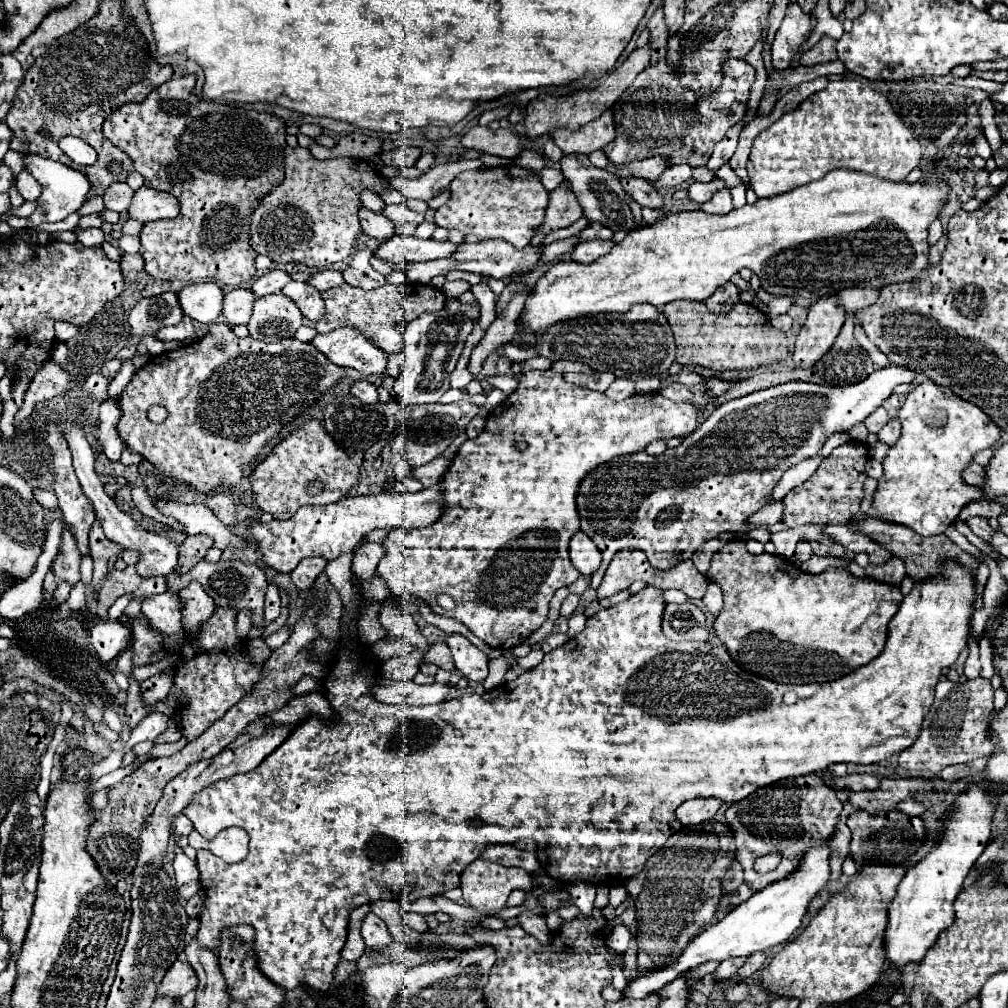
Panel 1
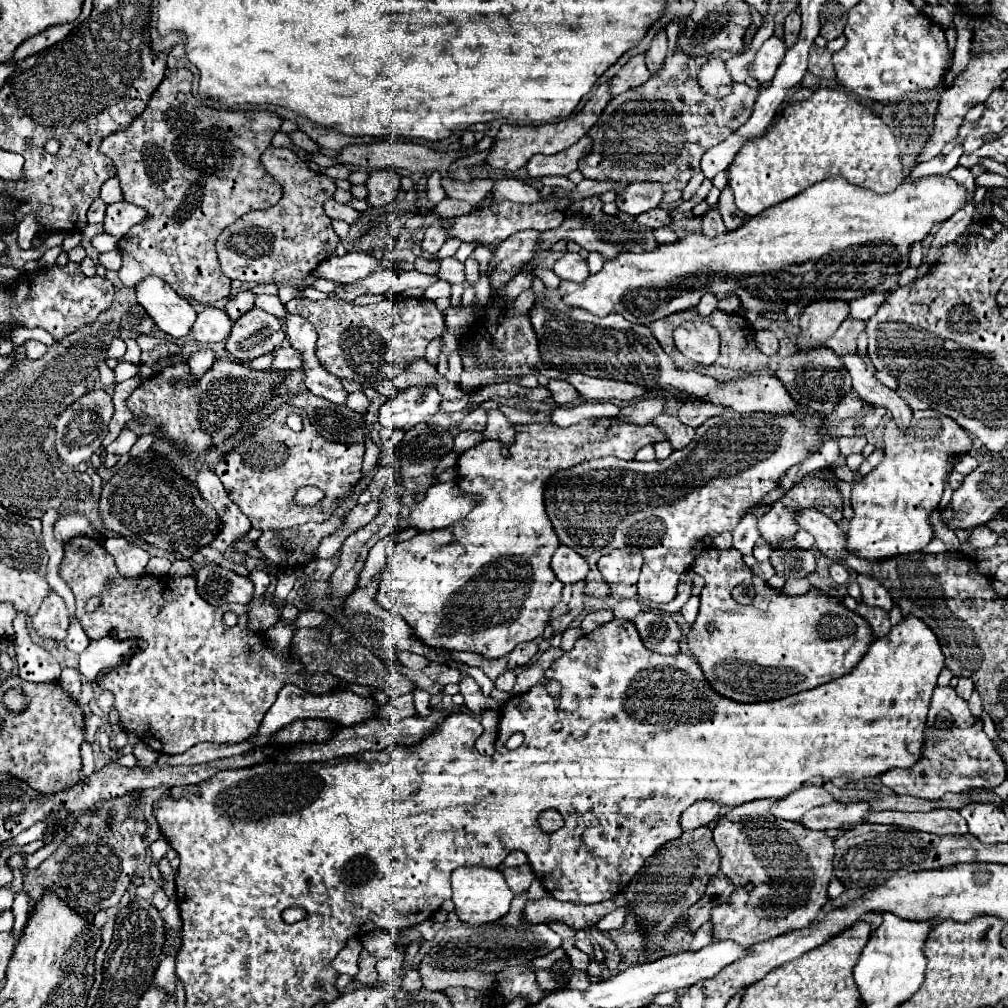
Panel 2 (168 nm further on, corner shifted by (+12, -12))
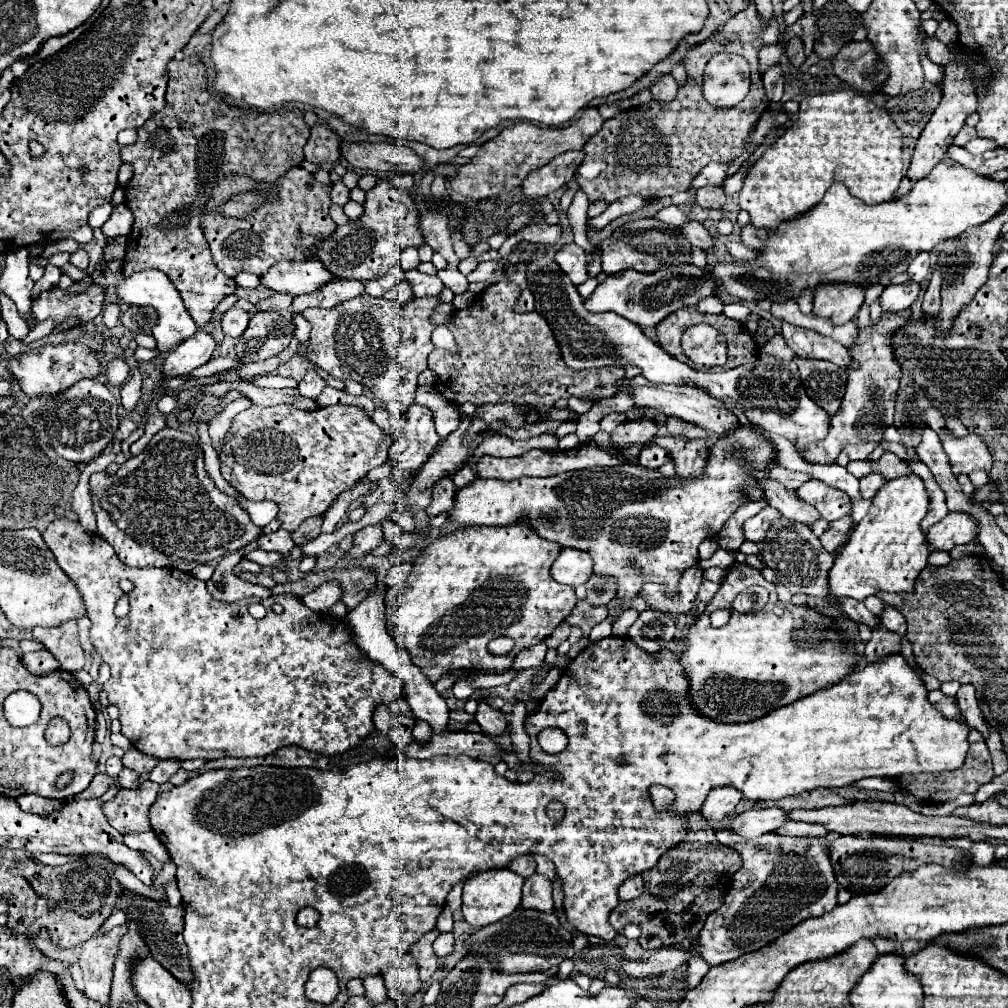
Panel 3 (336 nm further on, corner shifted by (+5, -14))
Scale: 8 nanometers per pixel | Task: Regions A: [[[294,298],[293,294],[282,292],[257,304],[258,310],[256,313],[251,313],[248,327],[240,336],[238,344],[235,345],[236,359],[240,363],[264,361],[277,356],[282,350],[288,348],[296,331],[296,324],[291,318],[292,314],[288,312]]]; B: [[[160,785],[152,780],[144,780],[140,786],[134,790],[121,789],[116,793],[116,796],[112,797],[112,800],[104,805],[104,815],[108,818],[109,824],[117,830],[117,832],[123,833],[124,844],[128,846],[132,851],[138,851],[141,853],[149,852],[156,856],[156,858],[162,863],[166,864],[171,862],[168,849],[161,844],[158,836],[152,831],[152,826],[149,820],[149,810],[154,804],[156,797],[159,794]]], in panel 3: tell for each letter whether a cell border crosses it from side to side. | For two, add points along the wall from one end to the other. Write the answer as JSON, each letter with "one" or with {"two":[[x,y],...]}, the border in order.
{"A":{"two":[[258,310],[285,310],[287,312]]},"B":{"two":[[151,830],[137,832],[123,833]]}}

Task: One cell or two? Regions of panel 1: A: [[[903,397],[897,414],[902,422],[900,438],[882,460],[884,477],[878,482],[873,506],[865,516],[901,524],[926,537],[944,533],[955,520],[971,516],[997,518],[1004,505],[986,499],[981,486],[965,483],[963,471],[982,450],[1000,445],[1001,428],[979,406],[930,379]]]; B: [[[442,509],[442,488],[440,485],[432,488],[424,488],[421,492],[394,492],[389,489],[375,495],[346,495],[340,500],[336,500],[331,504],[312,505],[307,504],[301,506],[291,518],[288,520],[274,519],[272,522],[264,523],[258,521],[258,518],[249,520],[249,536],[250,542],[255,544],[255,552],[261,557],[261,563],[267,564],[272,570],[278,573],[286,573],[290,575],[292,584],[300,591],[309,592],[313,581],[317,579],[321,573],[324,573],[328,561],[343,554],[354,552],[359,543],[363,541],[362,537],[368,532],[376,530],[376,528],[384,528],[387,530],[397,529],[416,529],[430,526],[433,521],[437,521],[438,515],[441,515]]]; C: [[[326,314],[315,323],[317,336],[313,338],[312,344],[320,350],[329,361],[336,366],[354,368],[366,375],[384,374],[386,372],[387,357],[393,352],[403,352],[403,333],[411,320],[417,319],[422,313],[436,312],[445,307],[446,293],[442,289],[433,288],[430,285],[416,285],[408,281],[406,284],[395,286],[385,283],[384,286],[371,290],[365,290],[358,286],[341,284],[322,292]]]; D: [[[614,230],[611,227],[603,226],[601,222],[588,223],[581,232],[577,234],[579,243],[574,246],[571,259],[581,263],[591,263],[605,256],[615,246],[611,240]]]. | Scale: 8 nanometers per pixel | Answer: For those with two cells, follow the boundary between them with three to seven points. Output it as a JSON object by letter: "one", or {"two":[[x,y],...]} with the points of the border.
{"A":{"two":[[983,497],[969,501],[958,512],[956,519]]},"B":{"two":[[327,561],[319,556],[304,557],[290,574]]},"C":{"two":[[317,333],[326,333],[341,325],[356,326],[370,337],[387,355]]},"D":{"two":[[610,239],[592,239],[579,243]]}}

